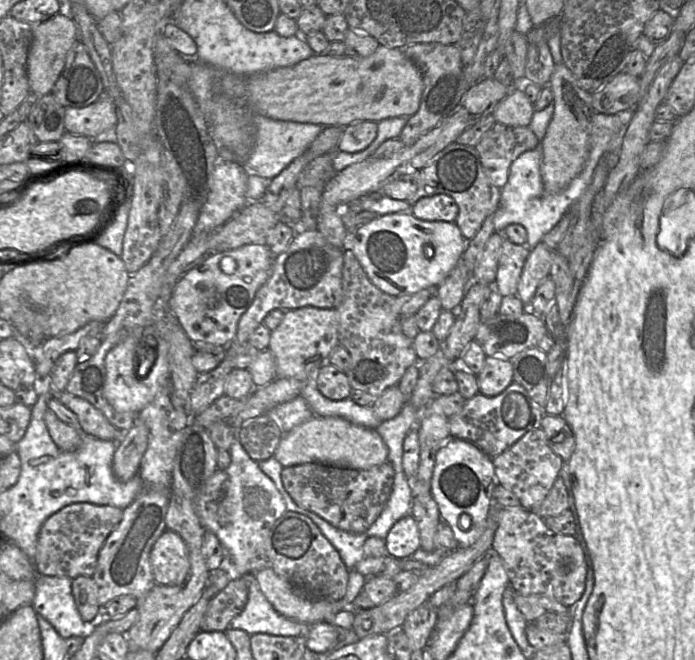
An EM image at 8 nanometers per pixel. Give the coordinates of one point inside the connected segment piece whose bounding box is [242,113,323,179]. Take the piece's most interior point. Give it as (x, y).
(278, 143)

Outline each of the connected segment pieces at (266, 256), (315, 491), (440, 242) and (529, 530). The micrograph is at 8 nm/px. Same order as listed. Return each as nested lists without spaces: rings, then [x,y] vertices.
[[[247,244],[236,249],[210,253],[175,283],[167,308],[177,317],[193,343],[207,342],[226,347],[234,340],[238,322],[252,304],[256,292],[270,277],[274,257],[265,244]]]
[[[388,461],[365,470],[310,462],[283,467],[281,471],[284,489],[297,505],[355,534],[366,532],[379,517],[391,496],[394,476],[394,468]]]
[[[405,212],[380,215],[348,235],[348,245],[370,281],[392,296],[437,288],[460,261],[467,240],[454,222],[425,221]]]
[[[521,506],[499,507],[499,524],[491,550],[502,558],[516,593],[545,595],[569,608],[584,592],[587,564],[580,542],[575,536],[555,533],[540,516]]]

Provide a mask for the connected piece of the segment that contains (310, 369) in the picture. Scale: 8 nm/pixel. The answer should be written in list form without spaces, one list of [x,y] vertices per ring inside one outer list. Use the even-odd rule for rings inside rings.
[[[306,306],[286,310],[280,324],[271,331],[268,349],[276,360],[278,377],[317,379],[319,369],[338,345],[338,313],[335,308]]]

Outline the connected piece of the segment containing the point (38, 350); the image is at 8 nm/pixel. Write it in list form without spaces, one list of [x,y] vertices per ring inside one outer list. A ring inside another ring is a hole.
[[[91,321],[72,333],[48,337],[34,348],[34,368],[39,380],[47,380],[58,358],[66,351],[76,351],[84,337],[101,337],[104,324]]]

